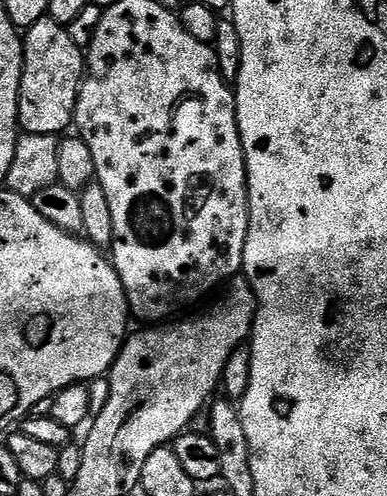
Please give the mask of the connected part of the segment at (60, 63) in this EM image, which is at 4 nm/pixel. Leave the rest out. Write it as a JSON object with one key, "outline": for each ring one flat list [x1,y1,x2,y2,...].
{"outline":[[46,17,26,28,22,41,19,126,29,135,62,136,75,118,75,102,79,100,79,89,85,78,84,52,73,45,73,37,69,37,66,27]]}

